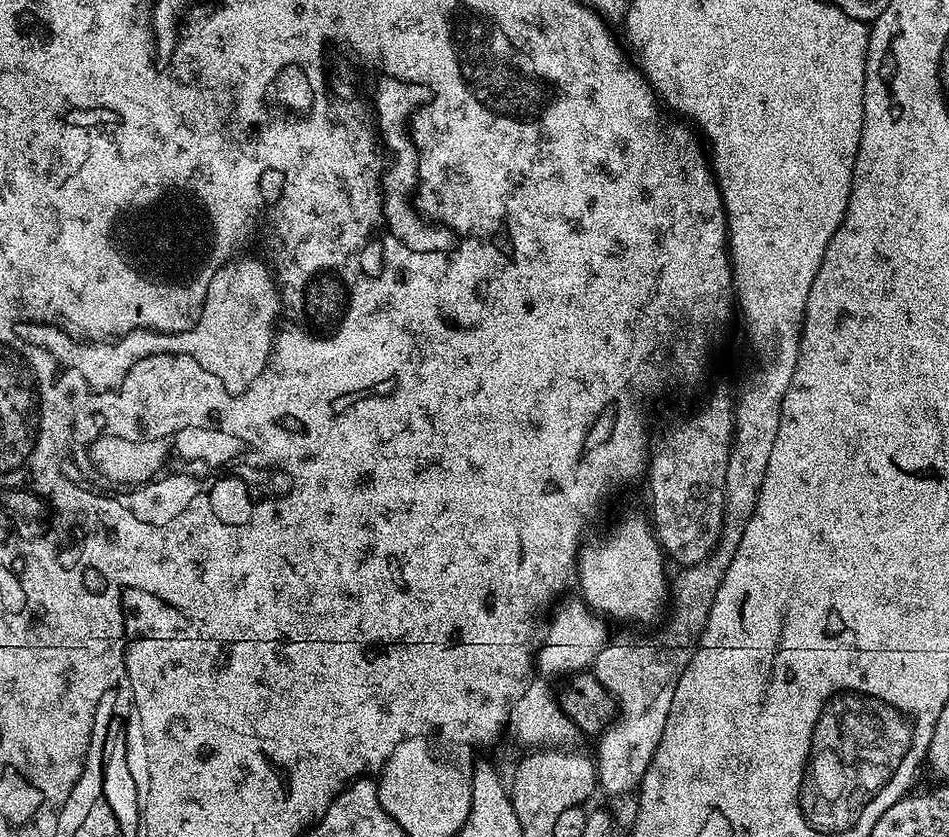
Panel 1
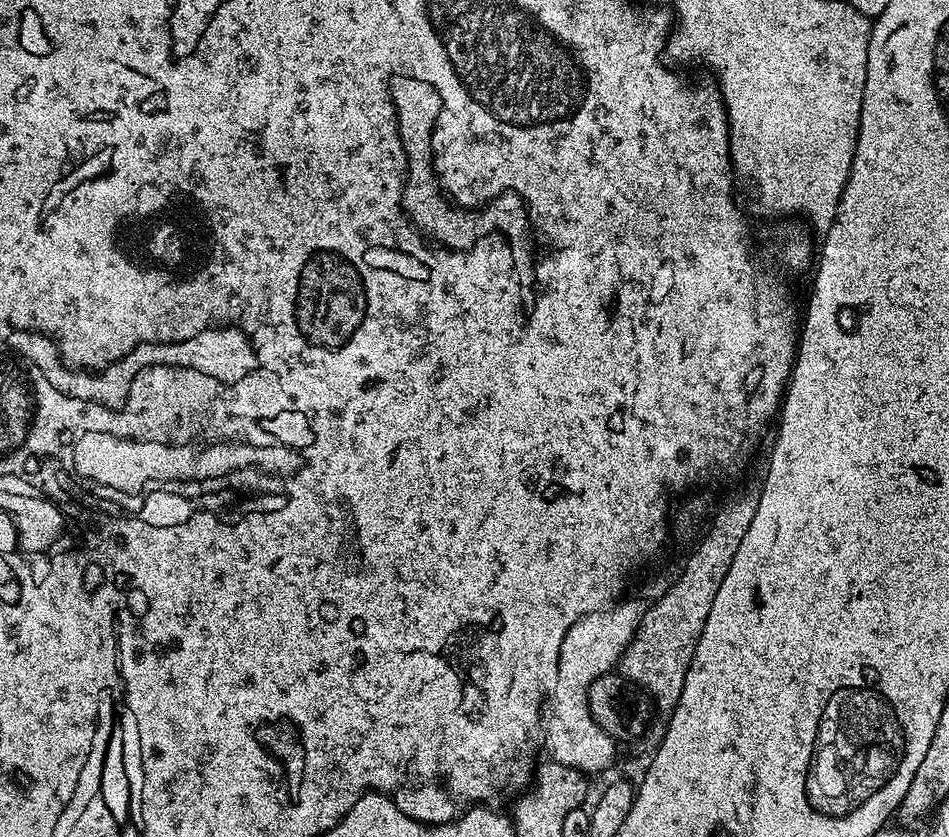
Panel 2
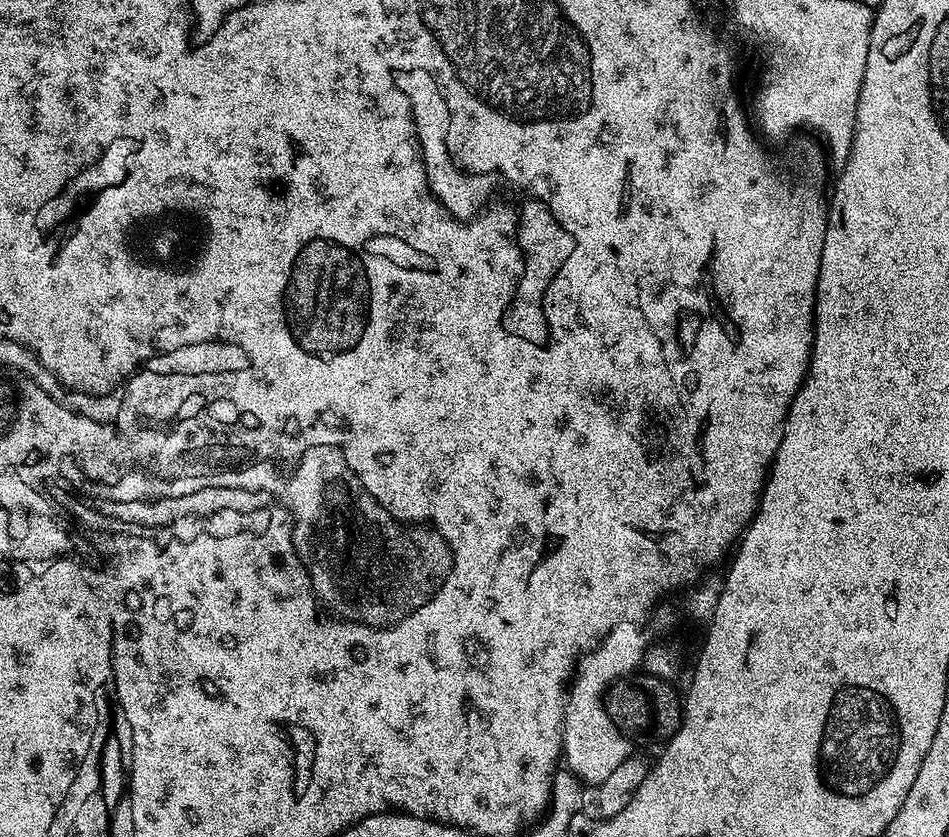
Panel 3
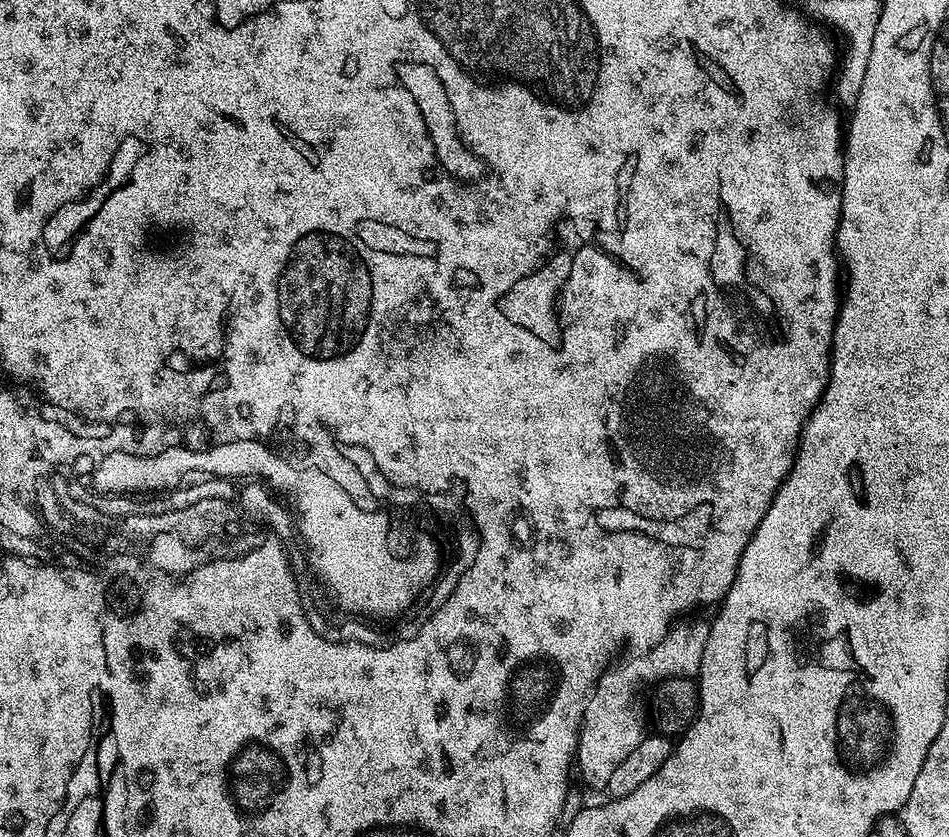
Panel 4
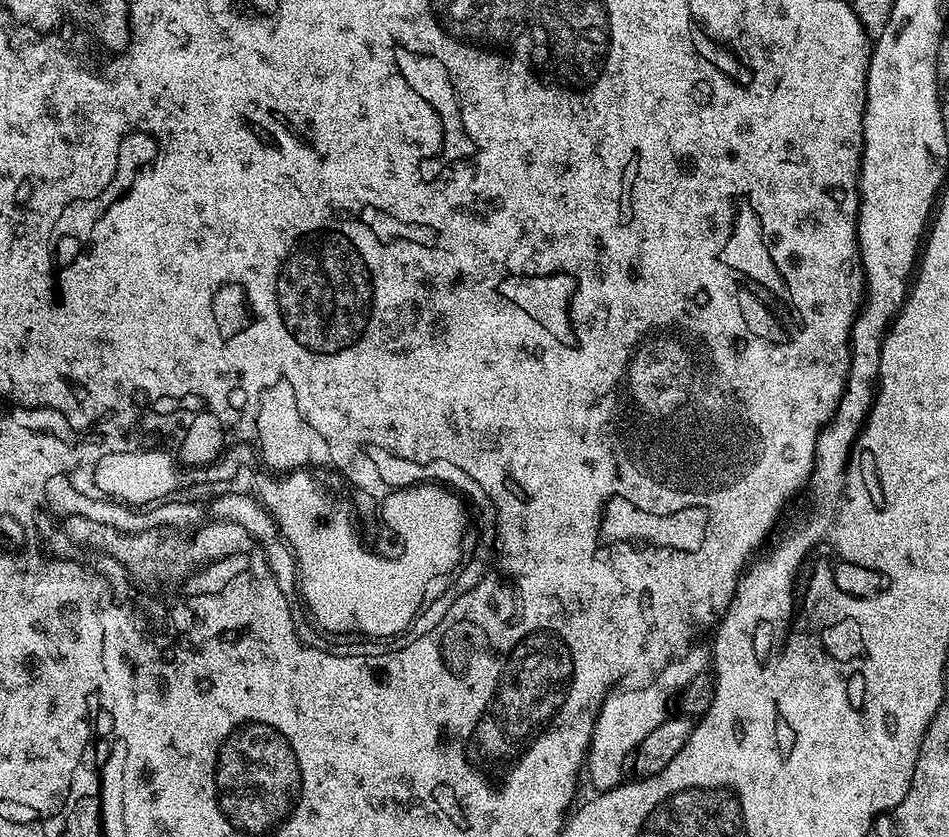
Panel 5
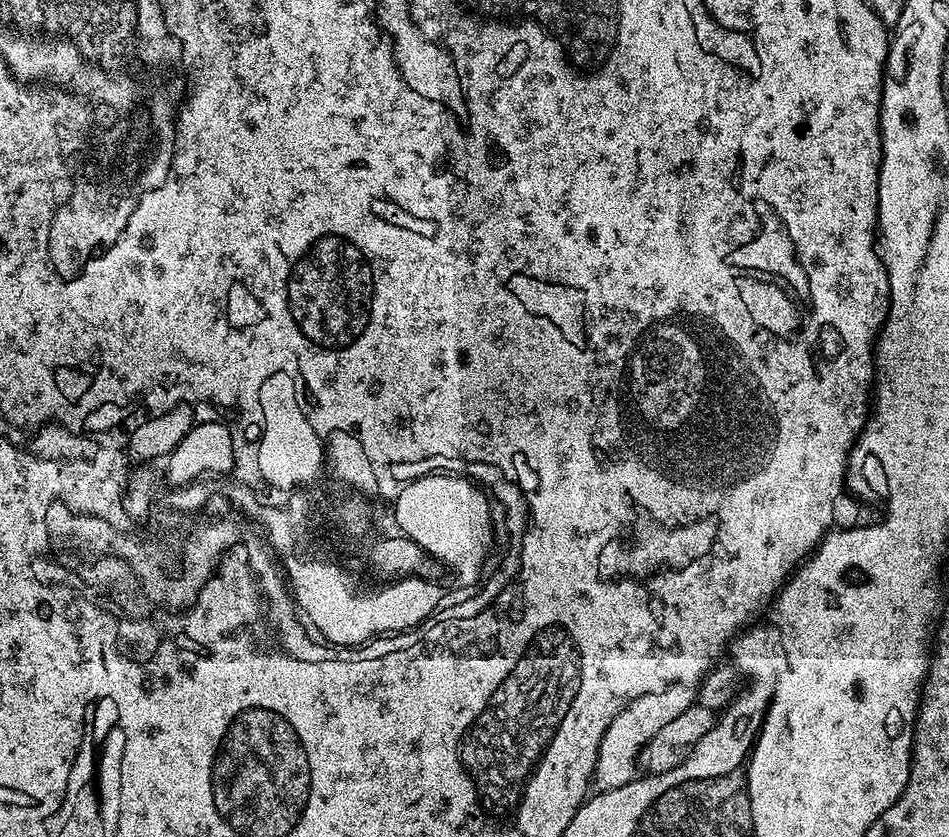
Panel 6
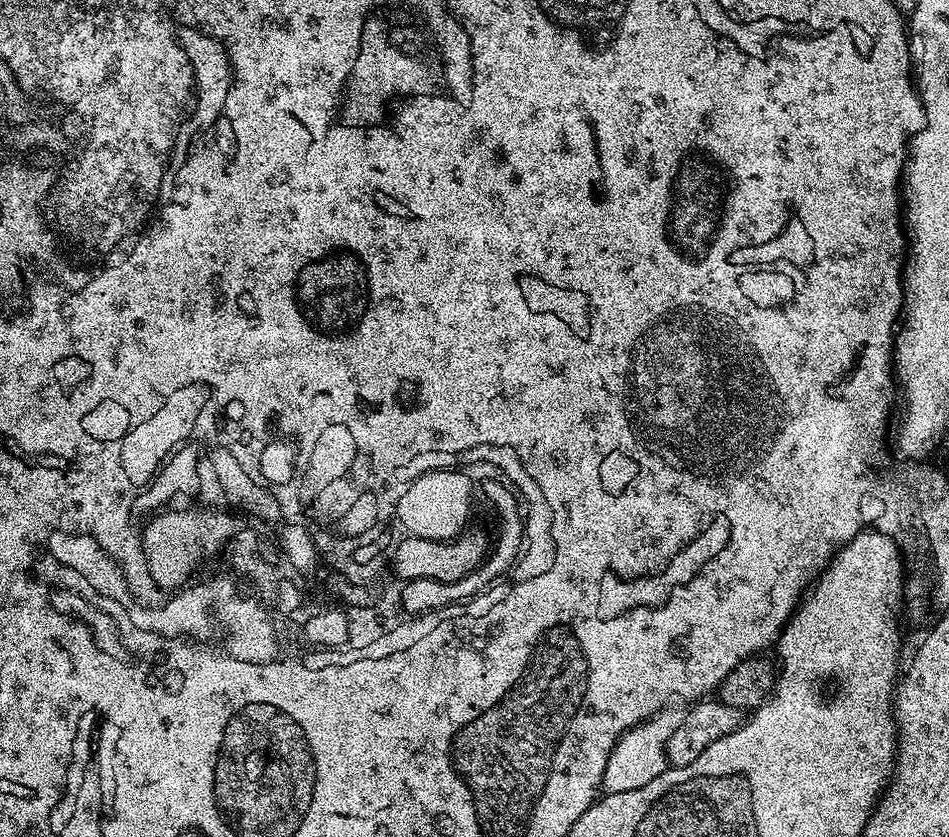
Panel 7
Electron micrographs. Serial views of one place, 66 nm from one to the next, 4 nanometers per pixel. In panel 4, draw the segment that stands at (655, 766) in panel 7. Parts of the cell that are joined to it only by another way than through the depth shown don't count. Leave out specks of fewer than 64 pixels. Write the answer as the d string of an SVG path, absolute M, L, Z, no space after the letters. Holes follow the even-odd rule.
M692 620L689 624L680 622L675 625L665 636L663 642L656 645L651 650L641 651L639 654L628 654L624 661L613 663L611 666L601 672L600 677L596 679L596 685L588 693L588 701L584 704L584 716L580 719L580 737L576 743L576 768L583 780L594 788L605 789L615 767L623 762L626 754L638 746L638 742L644 739L646 729L644 729L644 720L646 724L646 712L640 709L640 704L636 701L636 688L643 684L647 686L655 685L661 680L666 680L670 676L695 677L700 670L702 662L702 650L706 650L706 638L710 638L710 623L705 620Z

